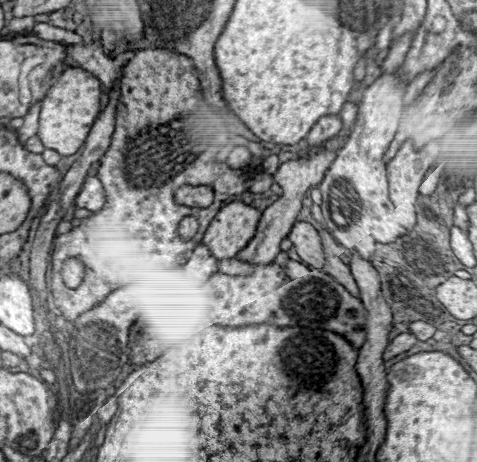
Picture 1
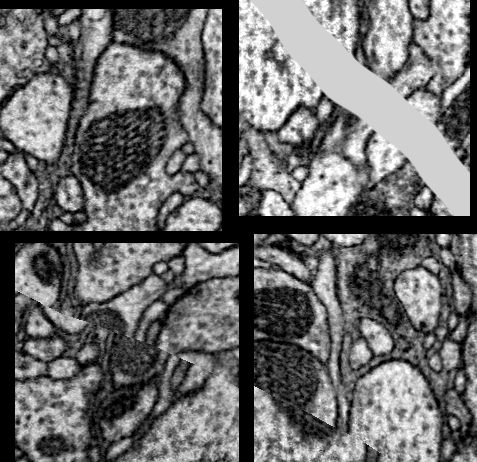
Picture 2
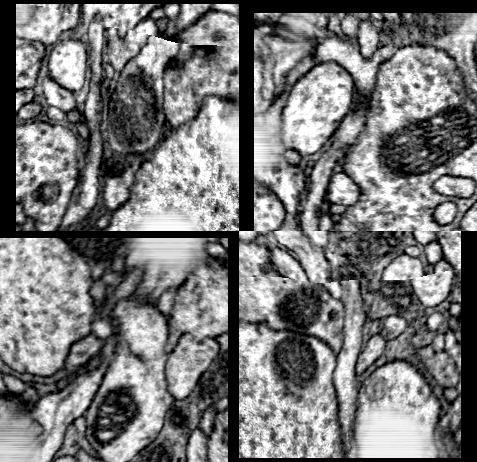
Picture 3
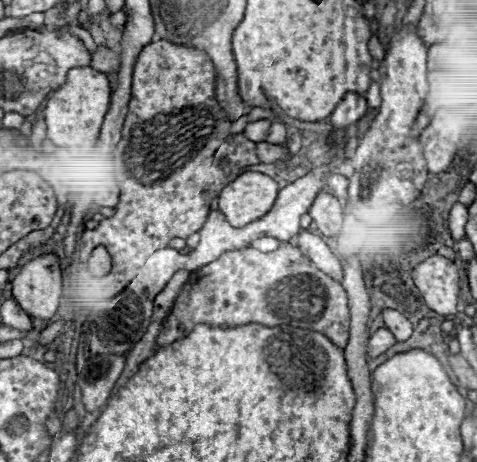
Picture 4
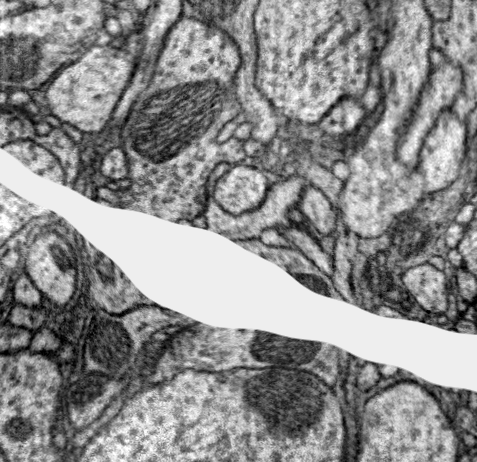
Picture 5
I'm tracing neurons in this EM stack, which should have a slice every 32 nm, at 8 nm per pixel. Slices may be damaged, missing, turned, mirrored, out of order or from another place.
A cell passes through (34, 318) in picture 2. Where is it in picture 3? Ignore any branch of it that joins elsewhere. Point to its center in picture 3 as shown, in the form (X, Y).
(57, 97)

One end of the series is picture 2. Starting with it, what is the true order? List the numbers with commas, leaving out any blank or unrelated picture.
2, 5, 4, 1, 3

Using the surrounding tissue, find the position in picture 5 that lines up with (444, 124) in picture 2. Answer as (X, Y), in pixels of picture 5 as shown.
(467, 166)

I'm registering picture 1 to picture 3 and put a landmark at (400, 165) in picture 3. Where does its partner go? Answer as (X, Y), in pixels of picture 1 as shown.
(142, 172)

